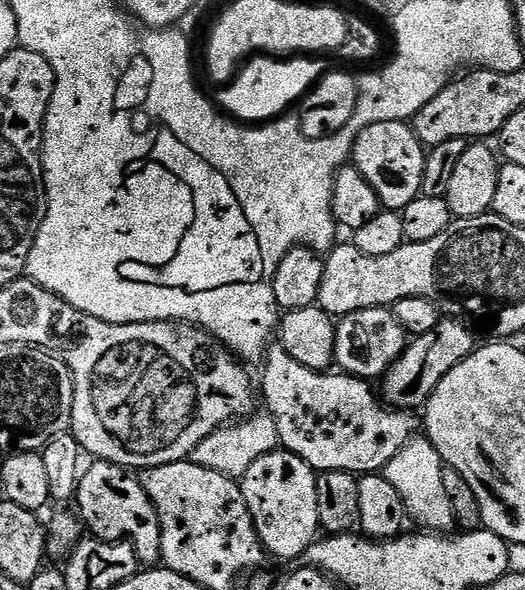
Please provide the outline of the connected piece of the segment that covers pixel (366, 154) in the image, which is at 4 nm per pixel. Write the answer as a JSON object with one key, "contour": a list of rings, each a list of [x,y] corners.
{"contour":[[[403,121],[375,123],[364,129],[353,145],[352,164],[371,183],[382,206],[389,211],[400,211],[421,196],[426,146],[413,134],[412,124]]]}

